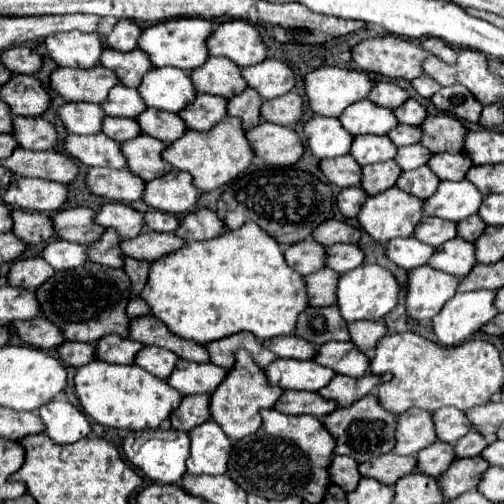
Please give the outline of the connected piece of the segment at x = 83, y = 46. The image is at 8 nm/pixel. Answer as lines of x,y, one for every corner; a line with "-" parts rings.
53,33
43,41
47,55
59,67
95,67
103,51
97,33

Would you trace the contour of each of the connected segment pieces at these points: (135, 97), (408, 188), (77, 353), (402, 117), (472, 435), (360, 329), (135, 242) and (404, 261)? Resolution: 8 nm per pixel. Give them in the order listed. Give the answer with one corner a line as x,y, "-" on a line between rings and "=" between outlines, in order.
115,85
109,91
109,97
101,103
101,107
105,109
105,115
113,117
137,117
143,109
147,109
137,89
129,89
123,85
=
423,165
423,167
417,167
413,171
403,171
401,177
397,179
397,187
413,197
429,197
439,185
439,179
435,177
435,173
=
65,341
57,347
57,355
67,365
79,367
79,365
87,365
89,361
95,359
95,349
91,343
69,343
69,341
=
415,99
405,101
405,105
399,105
393,113
395,113
397,121
405,123
405,125
421,125
423,119
427,117
427,109
421,103
417,103
=
469,431
465,437
461,437
461,441
455,443
453,449
457,449
457,457
477,457
485,447
487,441
479,433
=
353,321
347,325
347,329
351,335
351,343
357,345
357,349
361,349
361,353
365,355
371,355
377,341
387,333
381,321
=
141,233
141,237
135,239
121,239
121,253
125,257
141,259
141,261
155,261
179,247
183,247
183,239
179,239
175,233
=
413,237
393,239
385,245
385,255
401,269
413,269
425,265
433,251
435,249
431,245
425,245

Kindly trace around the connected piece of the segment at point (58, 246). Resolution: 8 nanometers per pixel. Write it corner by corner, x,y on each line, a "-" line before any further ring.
51,239
39,255
55,271
65,271
65,269
75,269
87,261
87,247
69,243
69,241
61,241
61,239

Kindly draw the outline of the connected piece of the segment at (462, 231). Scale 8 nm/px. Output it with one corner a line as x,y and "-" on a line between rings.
477,215
467,217
465,221
457,223
457,237
465,239
465,241
475,241
481,235
483,227
485,227
485,223

